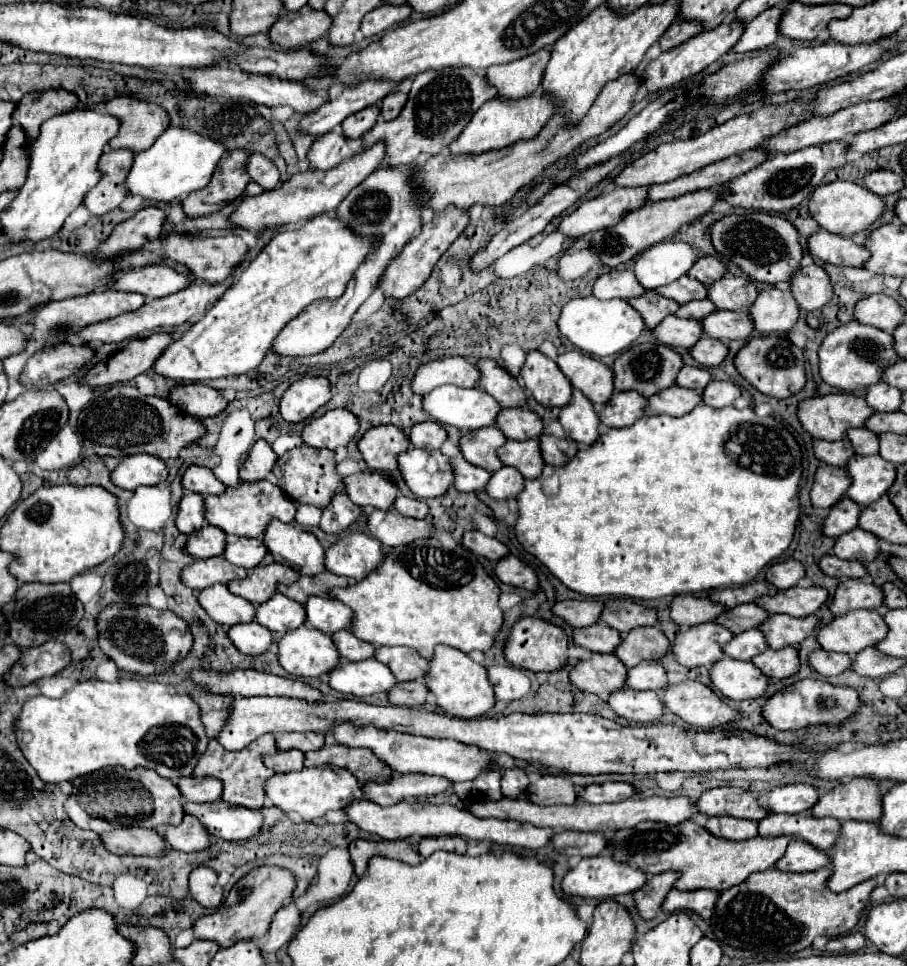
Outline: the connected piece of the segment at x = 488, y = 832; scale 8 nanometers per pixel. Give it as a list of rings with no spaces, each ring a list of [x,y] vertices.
[[[356,798],[356,802],[352,802],[346,808],[348,820],[352,824],[356,824],[358,828],[376,834],[384,840],[402,840],[402,838],[410,838],[410,836],[420,836],[420,838],[430,838],[430,836],[462,836],[462,838],[470,838],[470,840],[490,840],[490,842],[498,842],[498,844],[506,844],[512,848],[542,848],[546,844],[552,842],[552,836],[556,834],[554,830],[548,828],[538,828],[532,824],[524,824],[524,822],[504,822],[504,820],[482,820],[476,818],[472,814],[468,814],[468,810],[458,808],[458,806],[450,806],[450,804],[428,804],[428,802],[398,802],[394,806],[380,806],[374,802],[368,802],[366,798]]]

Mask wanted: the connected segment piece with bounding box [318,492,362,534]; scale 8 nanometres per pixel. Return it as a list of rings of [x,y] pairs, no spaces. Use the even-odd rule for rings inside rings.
[[[338,492],[332,496],[330,504],[322,510],[322,518],[320,518],[320,528],[328,534],[338,534],[342,530],[346,530],[358,516],[362,514],[362,508],[354,506],[344,492]]]

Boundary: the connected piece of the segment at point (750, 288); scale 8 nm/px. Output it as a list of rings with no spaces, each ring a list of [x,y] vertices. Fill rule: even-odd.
[[[726,274],[708,286],[708,298],[714,302],[718,310],[734,310],[744,312],[756,300],[758,290],[752,280],[746,276],[732,276]]]

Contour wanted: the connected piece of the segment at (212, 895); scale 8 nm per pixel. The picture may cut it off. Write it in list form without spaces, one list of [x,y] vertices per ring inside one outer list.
[[[200,866],[190,872],[190,896],[206,908],[216,908],[220,904],[222,886],[216,882],[216,872],[212,868]]]

